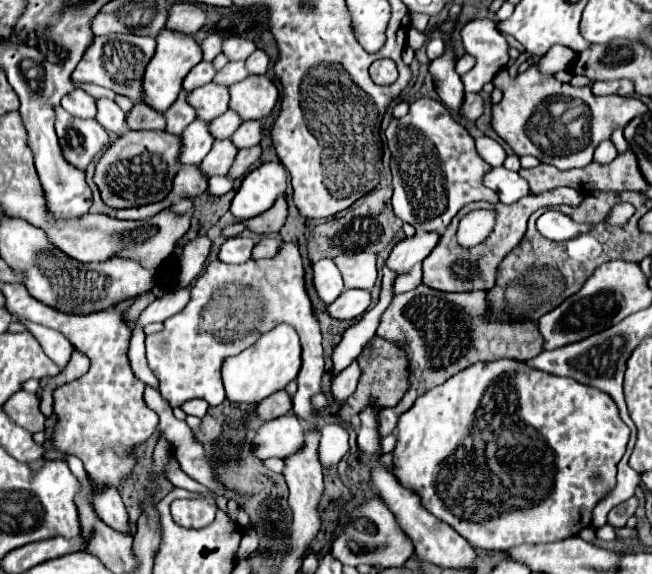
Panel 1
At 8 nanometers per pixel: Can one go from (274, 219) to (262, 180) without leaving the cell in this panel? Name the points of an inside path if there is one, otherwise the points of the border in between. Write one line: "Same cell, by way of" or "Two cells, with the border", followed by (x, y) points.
Two cells, with the border (242, 222), (250, 219), (250, 217), (257, 217), (260, 213), (264, 213), (264, 211), (270, 209), (279, 196), (284, 195)

